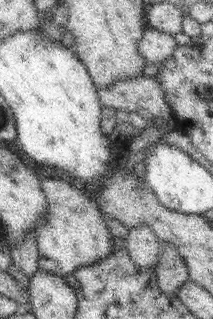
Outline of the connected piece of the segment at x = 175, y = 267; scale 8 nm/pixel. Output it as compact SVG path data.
M172 243L162 244L155 271L158 286L164 294L176 295L189 279L189 268Z

